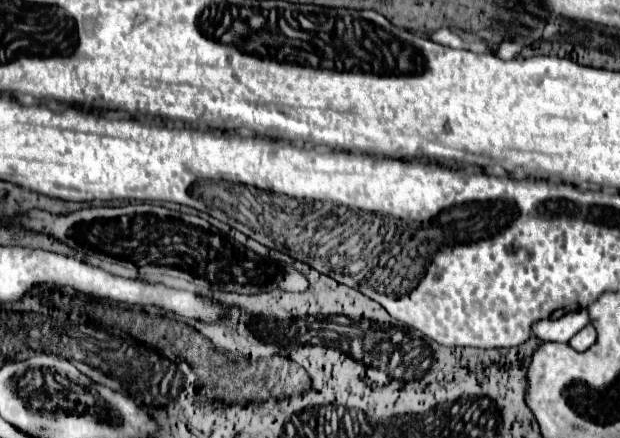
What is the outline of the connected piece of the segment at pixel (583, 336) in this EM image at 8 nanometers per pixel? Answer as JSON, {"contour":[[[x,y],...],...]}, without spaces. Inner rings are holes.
{"contour":[[[586,325],[582,331],[578,331],[568,343],[576,349],[576,351],[586,351],[594,341],[596,341],[596,329],[592,325]]]}

